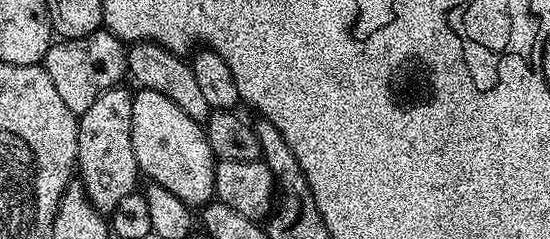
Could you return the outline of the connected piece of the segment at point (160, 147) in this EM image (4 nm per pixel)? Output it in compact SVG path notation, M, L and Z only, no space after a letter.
M143 88L137 89L132 96L132 147L136 163L141 175L153 186L161 186L178 196L189 208L203 208L213 201L216 189L214 188L214 172L217 158L212 154L210 144L204 135L201 123L190 120L174 100L162 96L162 92L150 92Z

